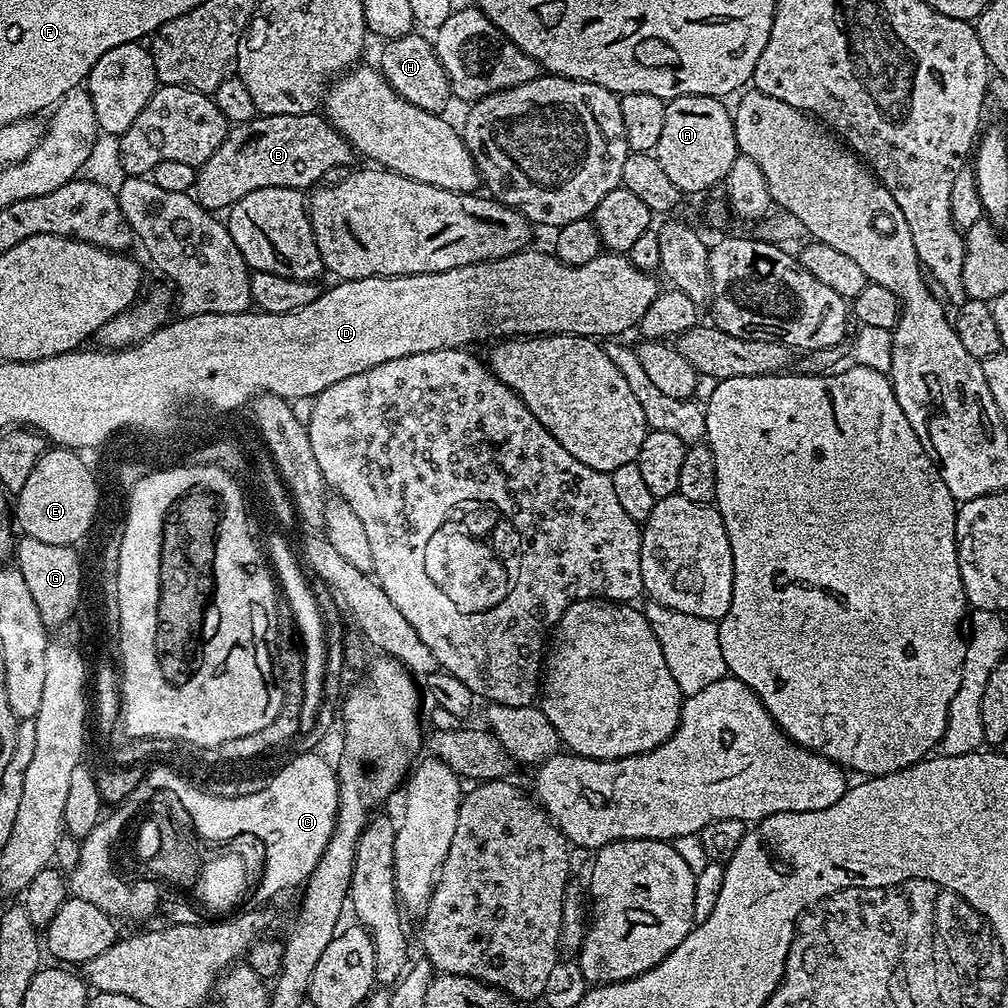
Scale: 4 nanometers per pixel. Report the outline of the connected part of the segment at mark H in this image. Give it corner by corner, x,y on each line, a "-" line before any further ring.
411,32
404,37
387,41
378,70
387,80
387,84
403,100
418,106
428,113
443,115
453,101
452,87
441,63
438,62
433,43
423,33

